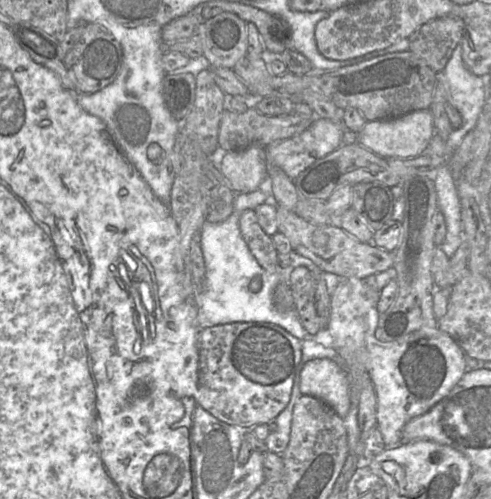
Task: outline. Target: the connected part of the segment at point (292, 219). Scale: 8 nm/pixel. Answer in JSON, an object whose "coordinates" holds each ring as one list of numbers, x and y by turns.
{"coordinates":[[277,206,278,232,290,241,292,250,313,262,322,271,349,280,362,280,391,269,394,253,381,249,373,243,363,243,338,226,318,225,305,221,294,211]]}

